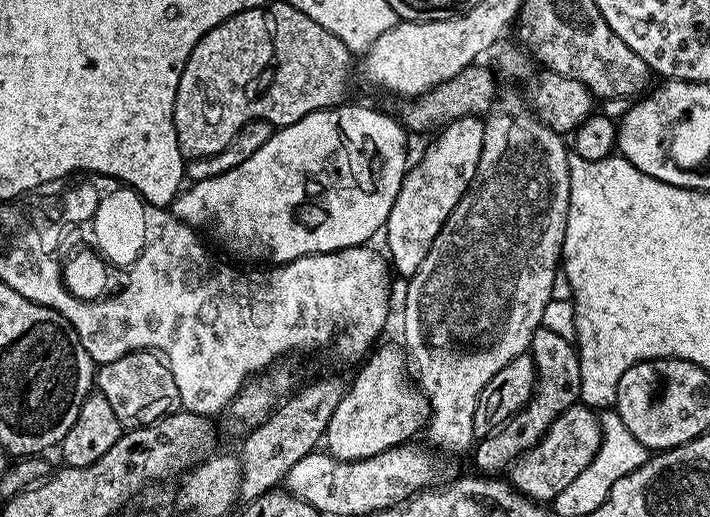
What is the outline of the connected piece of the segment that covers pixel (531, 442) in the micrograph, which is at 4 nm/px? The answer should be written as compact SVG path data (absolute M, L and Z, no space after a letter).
M541 327L532 339L530 355L536 367L536 388L532 392L532 397L528 399L528 405L518 410L518 414L511 416L501 428L483 437L475 445L477 473L500 474L503 468L505 471L513 460L523 452L531 450L539 442L546 434L546 430L550 430L558 414L562 414L571 404L579 401L582 386L580 353L574 347L573 341Z

